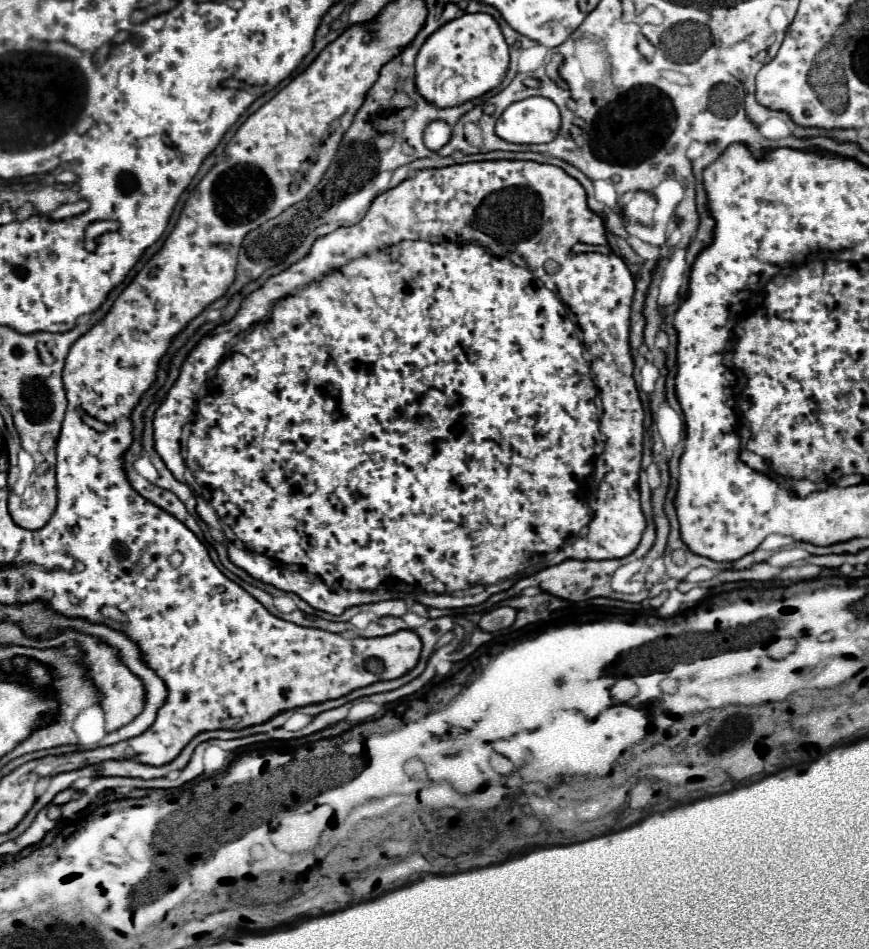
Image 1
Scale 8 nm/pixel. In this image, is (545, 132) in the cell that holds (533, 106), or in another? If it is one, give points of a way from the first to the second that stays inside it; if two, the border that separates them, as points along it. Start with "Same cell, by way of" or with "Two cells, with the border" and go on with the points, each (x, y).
Same cell, by way of (539, 113), (534, 128)

